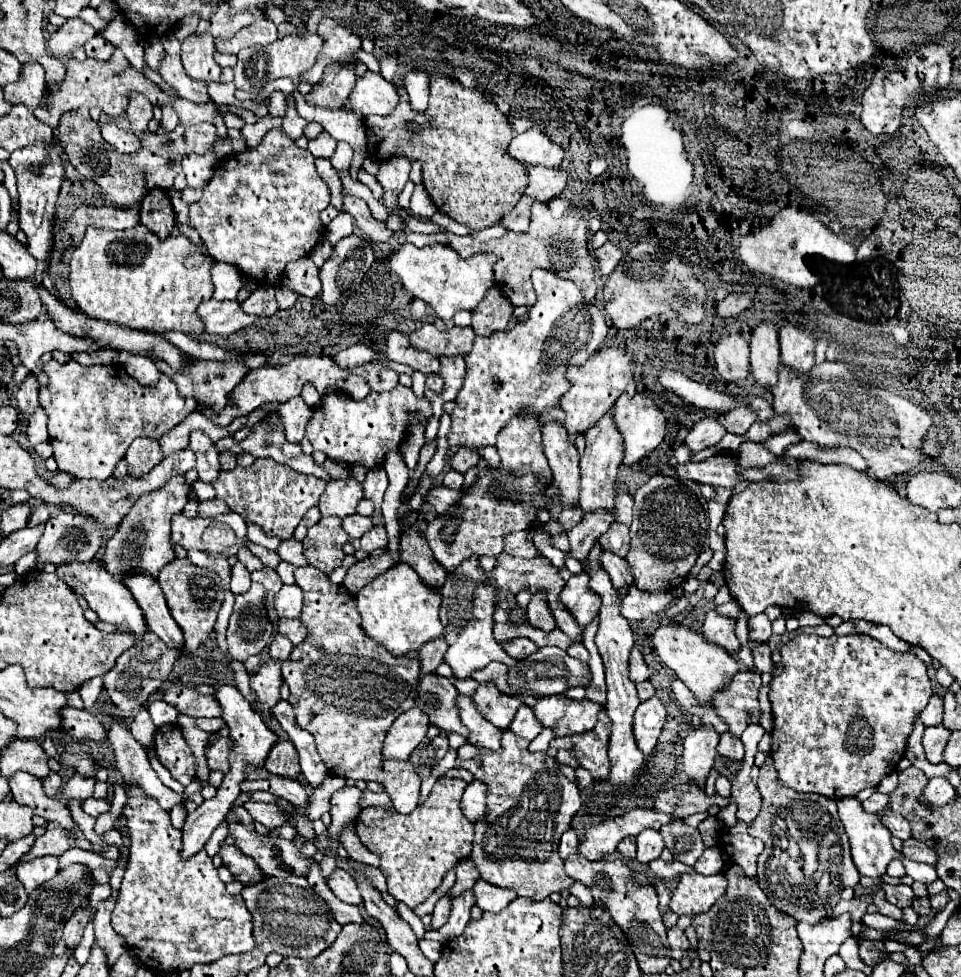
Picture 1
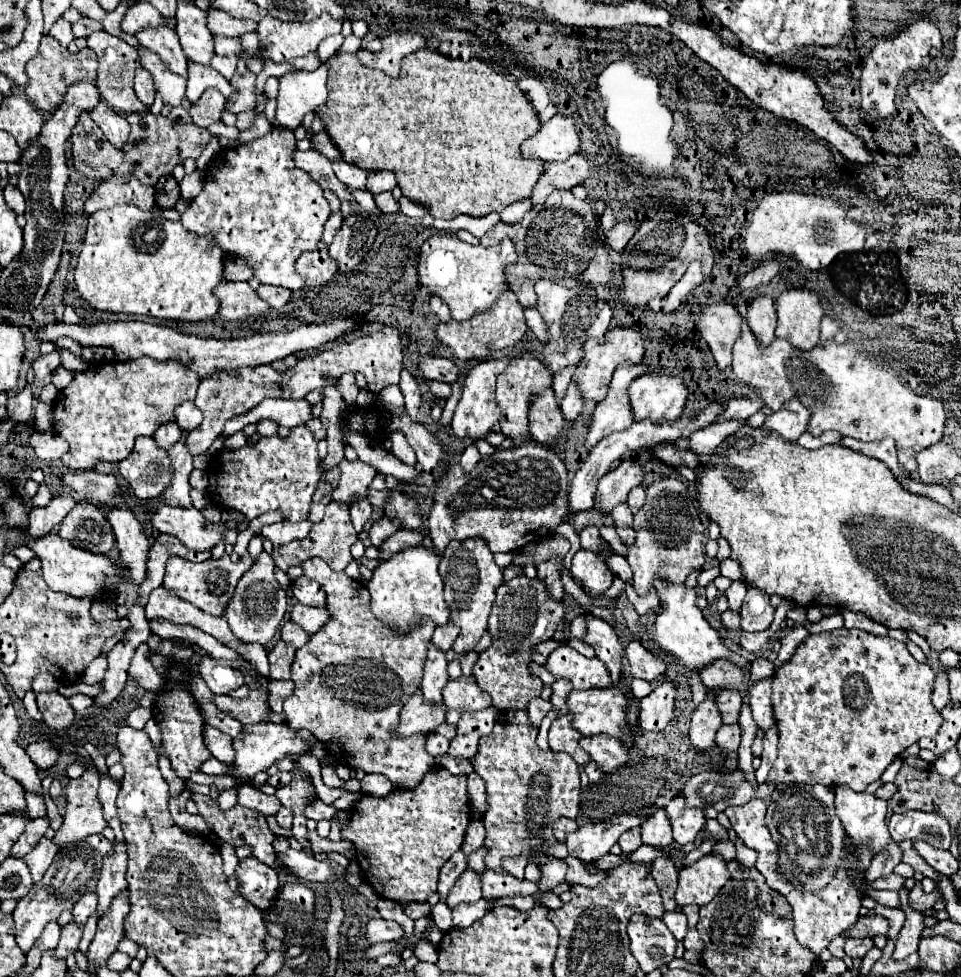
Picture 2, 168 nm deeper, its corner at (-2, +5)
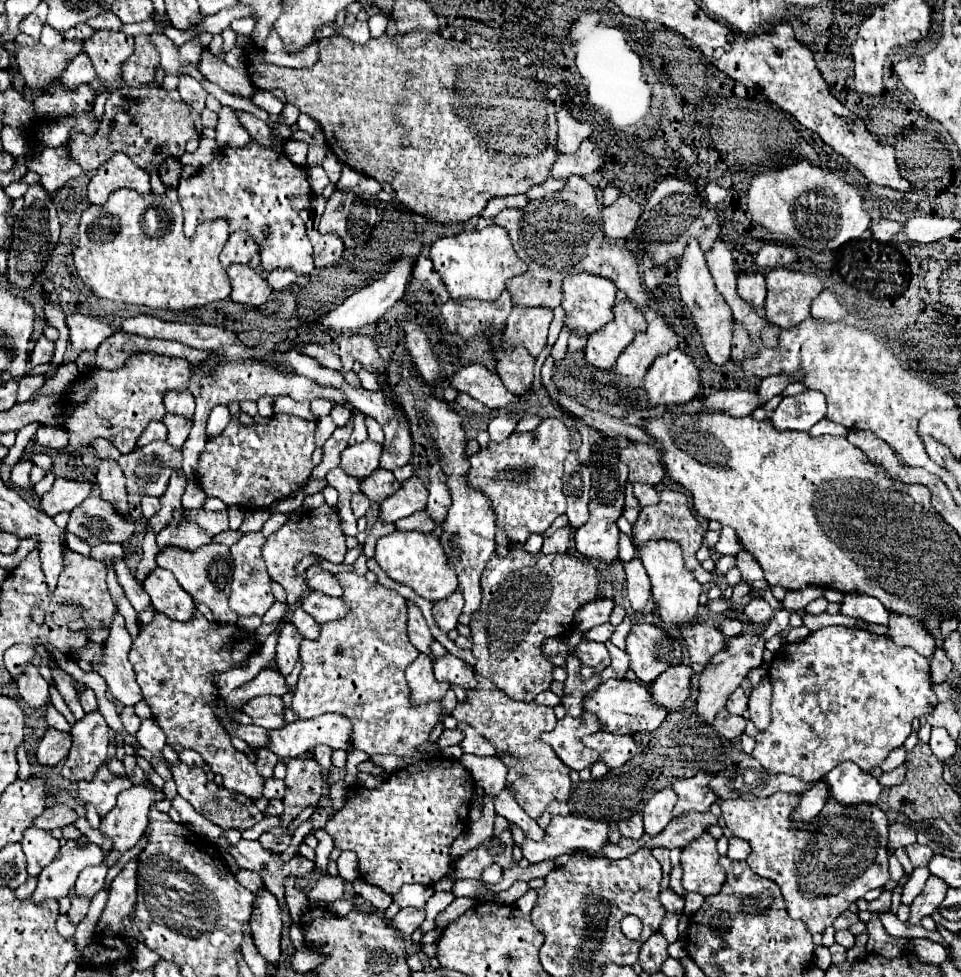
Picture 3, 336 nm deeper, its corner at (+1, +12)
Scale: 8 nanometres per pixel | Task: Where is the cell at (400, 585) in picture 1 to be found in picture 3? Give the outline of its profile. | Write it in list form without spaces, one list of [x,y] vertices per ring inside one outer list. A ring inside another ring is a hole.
[[[393,532],[389,536],[383,536],[377,540],[377,552],[375,560],[379,568],[395,582],[401,582],[409,588],[413,588],[421,598],[429,602],[441,602],[447,600],[457,590],[457,576],[449,570],[445,564],[445,552],[439,544],[439,538],[435,534],[423,534],[423,532]]]

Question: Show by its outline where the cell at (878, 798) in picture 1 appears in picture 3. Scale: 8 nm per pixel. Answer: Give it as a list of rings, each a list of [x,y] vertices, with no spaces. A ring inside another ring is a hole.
[[[899,766],[899,768],[891,770],[891,772],[883,772],[883,776],[879,778],[879,784],[883,788],[891,788],[891,786],[901,784],[901,780],[905,780],[905,768],[903,766]]]

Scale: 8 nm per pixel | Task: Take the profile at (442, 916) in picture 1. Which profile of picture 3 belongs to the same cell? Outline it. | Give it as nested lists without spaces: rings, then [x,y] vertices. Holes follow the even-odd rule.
[[[485,792],[485,802],[483,802],[483,814],[477,822],[469,824],[469,828],[465,830],[465,834],[461,834],[453,844],[451,844],[451,860],[457,860],[459,856],[463,856],[465,852],[481,846],[485,840],[489,840],[493,836],[493,826],[495,826],[495,794],[493,792]]]

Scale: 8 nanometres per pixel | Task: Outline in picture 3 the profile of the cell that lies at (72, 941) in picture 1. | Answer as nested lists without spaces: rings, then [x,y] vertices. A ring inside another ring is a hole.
[[[103,864],[93,866],[93,868],[85,868],[75,884],[75,892],[81,898],[93,898],[101,888],[103,888],[103,880],[105,880],[107,868]]]

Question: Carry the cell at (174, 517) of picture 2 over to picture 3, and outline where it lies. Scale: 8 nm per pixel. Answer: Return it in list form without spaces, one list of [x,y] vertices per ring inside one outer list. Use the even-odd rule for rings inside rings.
[[[145,496],[145,498],[141,500],[141,508],[143,508],[143,516],[145,516],[145,518],[151,518],[151,516],[157,514],[159,508],[161,508],[159,498],[155,498],[155,496]]]

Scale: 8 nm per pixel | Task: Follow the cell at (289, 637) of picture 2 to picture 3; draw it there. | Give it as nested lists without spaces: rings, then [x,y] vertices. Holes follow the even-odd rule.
[[[299,606],[293,610],[291,614],[291,624],[301,632],[303,638],[309,638],[309,640],[315,640],[319,636],[319,624]]]

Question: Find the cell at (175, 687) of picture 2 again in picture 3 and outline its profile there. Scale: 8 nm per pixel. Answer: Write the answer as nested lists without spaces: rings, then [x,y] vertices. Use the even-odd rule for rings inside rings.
[[[155,612],[153,622],[133,640],[129,660],[135,668],[143,700],[163,728],[167,744],[175,752],[199,752],[211,770],[223,776],[229,792],[259,800],[263,796],[263,778],[257,774],[255,764],[233,748],[229,734],[213,714],[213,702],[219,698],[213,674],[241,666],[253,652],[257,652],[255,636],[243,634],[237,626],[213,626],[201,612],[195,612],[189,622],[177,622]]]

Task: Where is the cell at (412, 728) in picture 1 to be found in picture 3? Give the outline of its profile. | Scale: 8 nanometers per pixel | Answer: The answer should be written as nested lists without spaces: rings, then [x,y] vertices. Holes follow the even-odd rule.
[[[417,656],[417,660],[409,664],[407,684],[411,690],[411,702],[415,706],[421,706],[427,702],[439,702],[449,690],[449,684],[441,684],[435,680],[433,662],[429,656]]]

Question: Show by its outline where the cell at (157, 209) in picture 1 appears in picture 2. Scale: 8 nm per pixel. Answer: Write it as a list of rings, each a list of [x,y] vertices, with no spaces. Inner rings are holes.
[[[172,175],[160,177],[160,181],[156,183],[156,191],[162,191],[156,199],[160,207],[174,207],[176,201],[180,199],[180,185]]]

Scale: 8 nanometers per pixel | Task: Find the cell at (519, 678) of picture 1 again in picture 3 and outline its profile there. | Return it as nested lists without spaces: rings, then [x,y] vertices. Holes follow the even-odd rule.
[[[583,640],[575,646],[573,654],[581,662],[581,678],[583,680],[599,676],[609,666],[609,660],[611,660],[605,644],[599,644],[599,642],[585,642]]]

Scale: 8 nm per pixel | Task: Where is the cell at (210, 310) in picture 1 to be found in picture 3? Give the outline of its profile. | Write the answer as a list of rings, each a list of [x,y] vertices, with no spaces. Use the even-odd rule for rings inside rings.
[[[233,264],[227,268],[227,278],[231,282],[231,300],[239,304],[261,306],[269,300],[271,288],[265,284],[265,278],[251,270],[249,266]]]

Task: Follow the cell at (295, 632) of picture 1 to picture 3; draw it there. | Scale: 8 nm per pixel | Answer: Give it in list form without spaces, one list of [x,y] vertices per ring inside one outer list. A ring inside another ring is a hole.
[[[309,592],[301,600],[301,608],[305,612],[309,612],[313,616],[313,620],[319,624],[329,622],[329,620],[337,620],[337,618],[345,616],[345,612],[347,612],[341,598],[331,598],[331,596],[319,594],[319,592]]]

